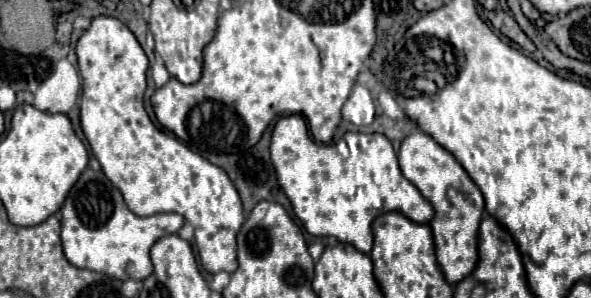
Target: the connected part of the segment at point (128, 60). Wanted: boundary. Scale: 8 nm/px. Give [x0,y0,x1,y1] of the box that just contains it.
[76,16,244,274]

